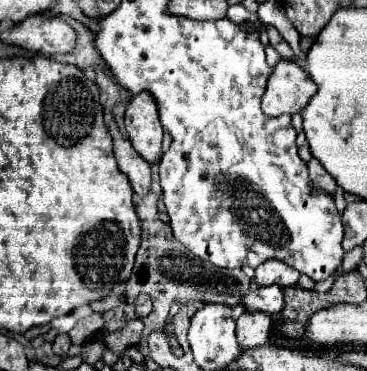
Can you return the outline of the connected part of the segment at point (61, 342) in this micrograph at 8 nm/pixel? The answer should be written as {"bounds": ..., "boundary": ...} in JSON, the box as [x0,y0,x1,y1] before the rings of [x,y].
{"bounds":[52,333,70,355],"boundary":[[[66,333],[58,335],[58,337],[54,339],[54,343],[52,343],[52,349],[54,349],[56,355],[66,355],[68,349],[70,349],[70,337],[68,337]]]}

